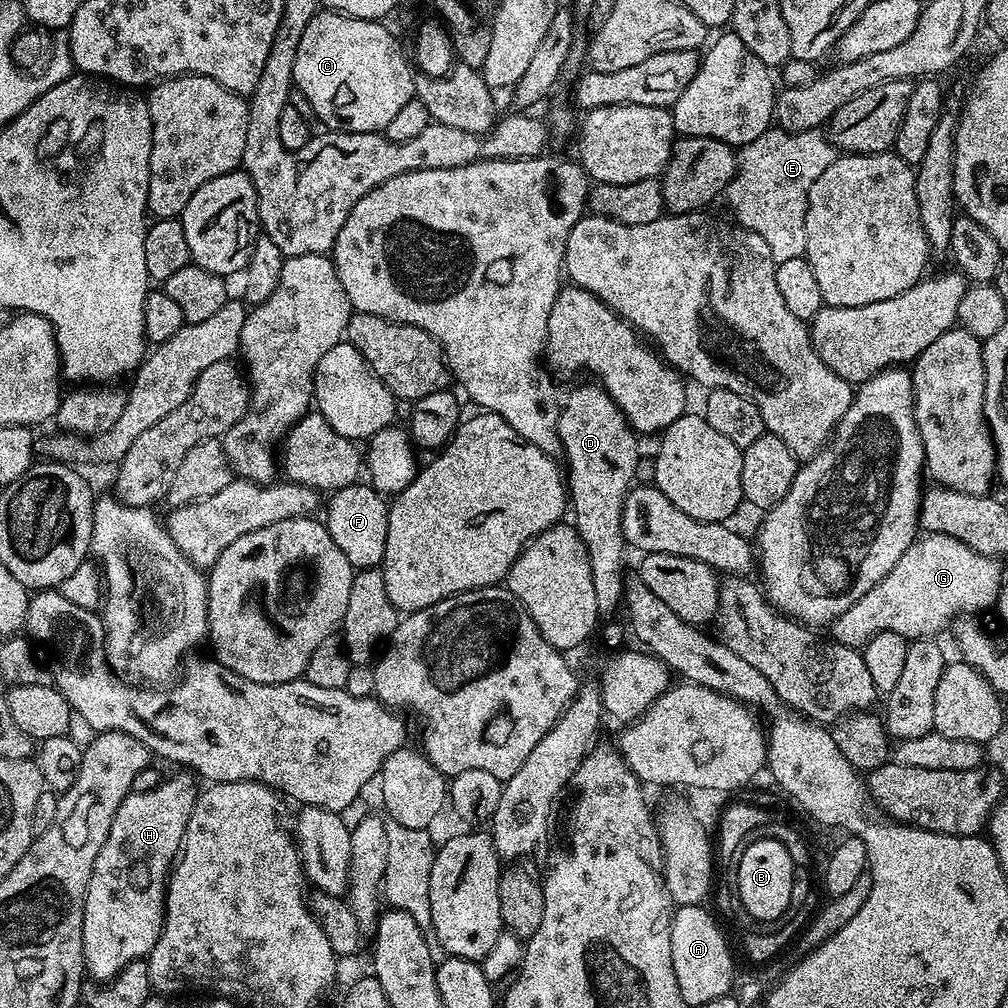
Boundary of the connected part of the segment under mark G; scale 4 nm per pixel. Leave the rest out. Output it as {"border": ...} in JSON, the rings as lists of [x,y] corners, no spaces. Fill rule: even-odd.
{"border":[[[929,533],[923,538],[914,540],[890,574],[833,621],[833,639],[857,650],[880,632],[902,634],[910,642],[931,639],[960,617],[995,607],[1004,583],[1003,563],[997,557],[979,555],[949,535]]]}

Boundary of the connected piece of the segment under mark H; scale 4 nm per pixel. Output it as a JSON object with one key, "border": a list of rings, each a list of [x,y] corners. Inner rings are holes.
{"border":[[[184,770],[177,773],[177,776],[172,776],[169,780],[168,777],[161,779],[158,786],[145,792],[129,792],[114,814],[114,822],[102,850],[98,850],[98,858],[94,862],[86,890],[82,918],[84,966],[93,981],[113,980],[122,969],[130,966],[130,962],[147,958],[162,934],[164,890],[168,883],[168,873],[172,871],[172,865],[180,855],[186,822],[194,810],[198,795],[197,777]]]}

